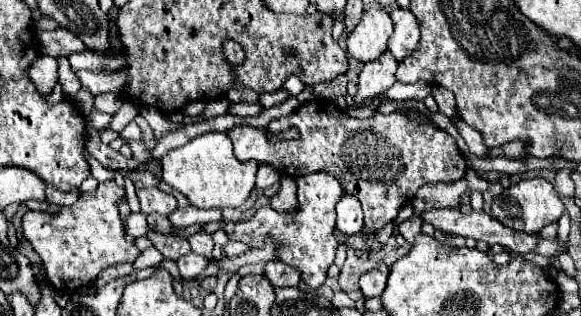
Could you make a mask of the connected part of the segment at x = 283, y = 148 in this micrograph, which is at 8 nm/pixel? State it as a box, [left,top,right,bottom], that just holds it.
[226,101,468,253]

